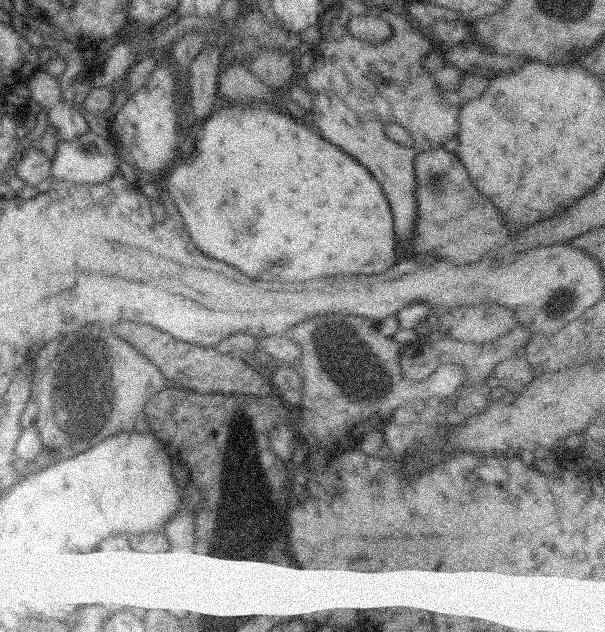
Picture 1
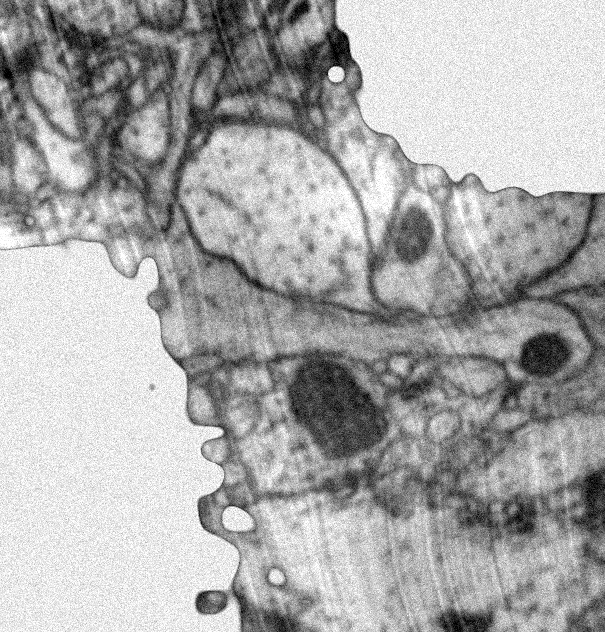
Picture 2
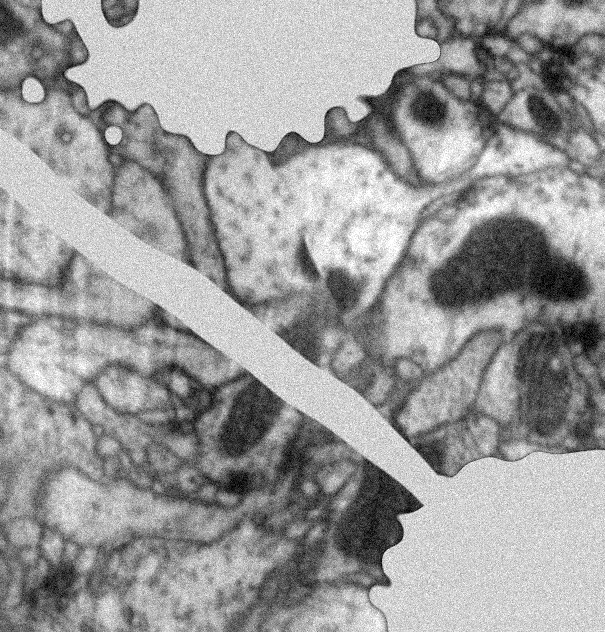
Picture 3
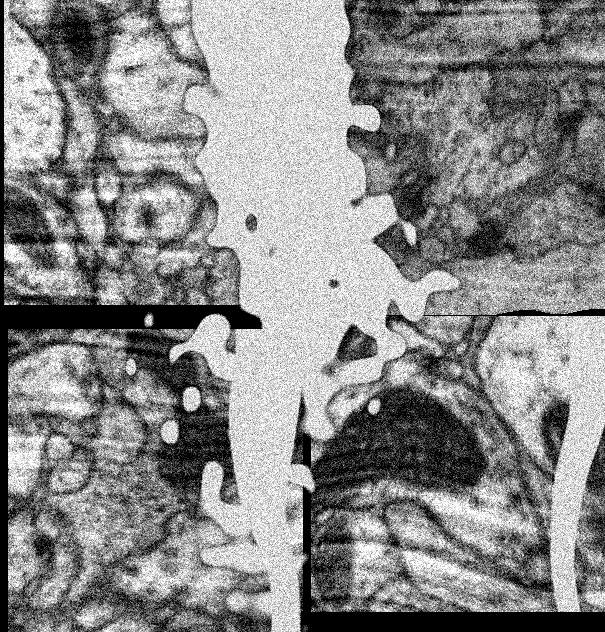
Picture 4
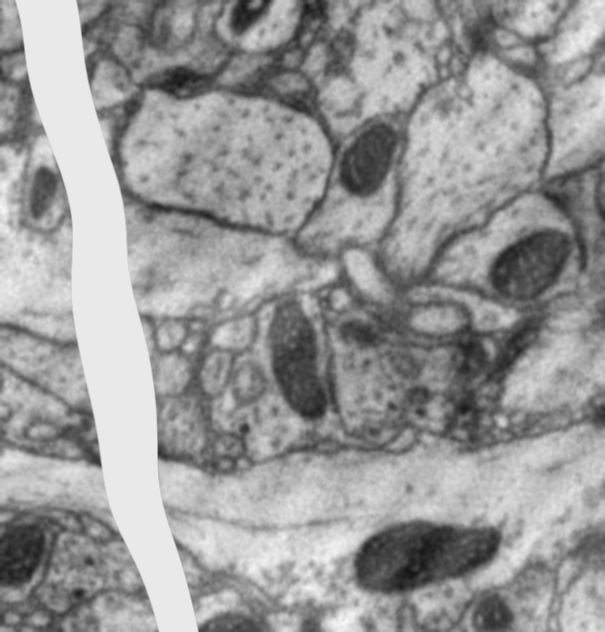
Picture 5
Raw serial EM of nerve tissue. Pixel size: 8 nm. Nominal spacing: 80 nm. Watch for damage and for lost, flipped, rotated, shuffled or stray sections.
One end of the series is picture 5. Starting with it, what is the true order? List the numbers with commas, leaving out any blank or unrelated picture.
5, 2, 1, 3, 4

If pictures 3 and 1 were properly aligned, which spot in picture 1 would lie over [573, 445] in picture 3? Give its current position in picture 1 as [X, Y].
[61, 458]

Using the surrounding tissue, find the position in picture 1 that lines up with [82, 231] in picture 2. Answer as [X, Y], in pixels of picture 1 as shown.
[92, 212]

